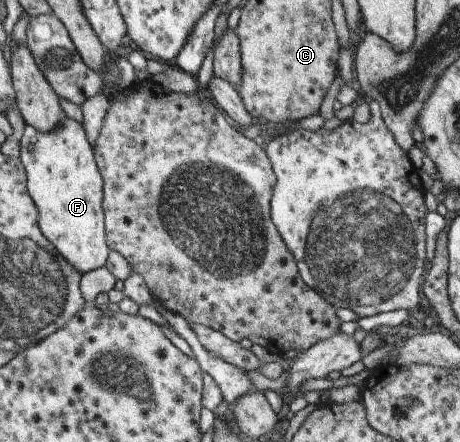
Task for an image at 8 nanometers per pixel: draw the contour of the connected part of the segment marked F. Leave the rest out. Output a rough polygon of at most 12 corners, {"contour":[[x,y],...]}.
{"contour":[[83,123],[25,125],[39,229],[79,273],[105,266],[104,183]]}

